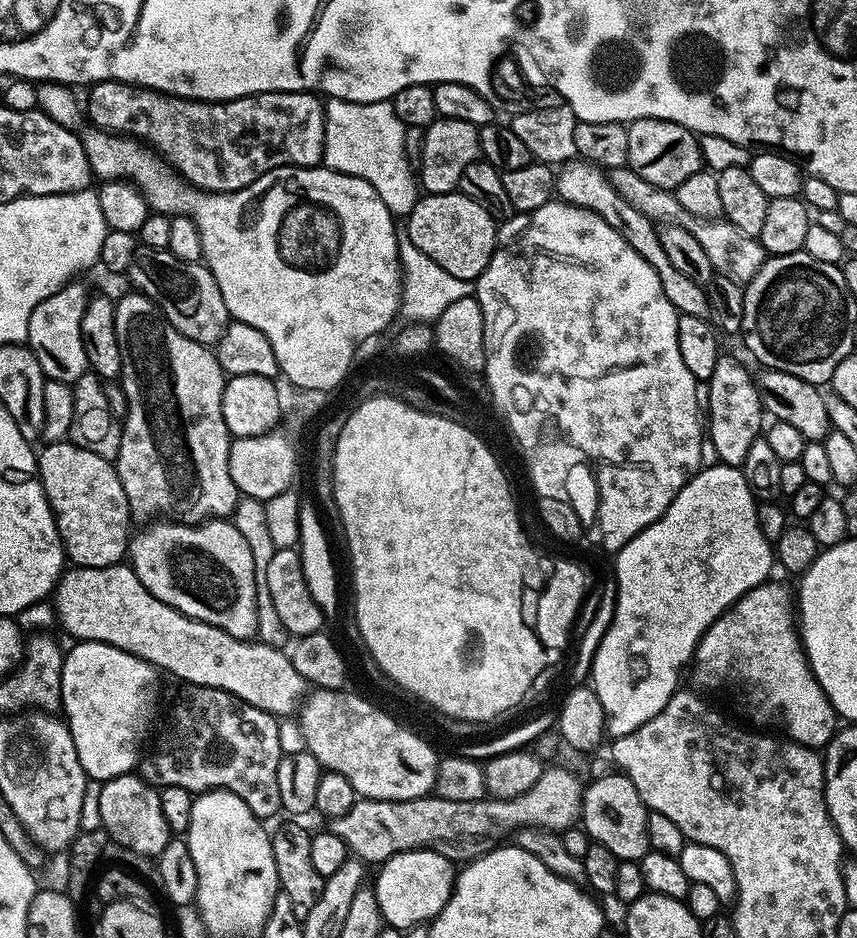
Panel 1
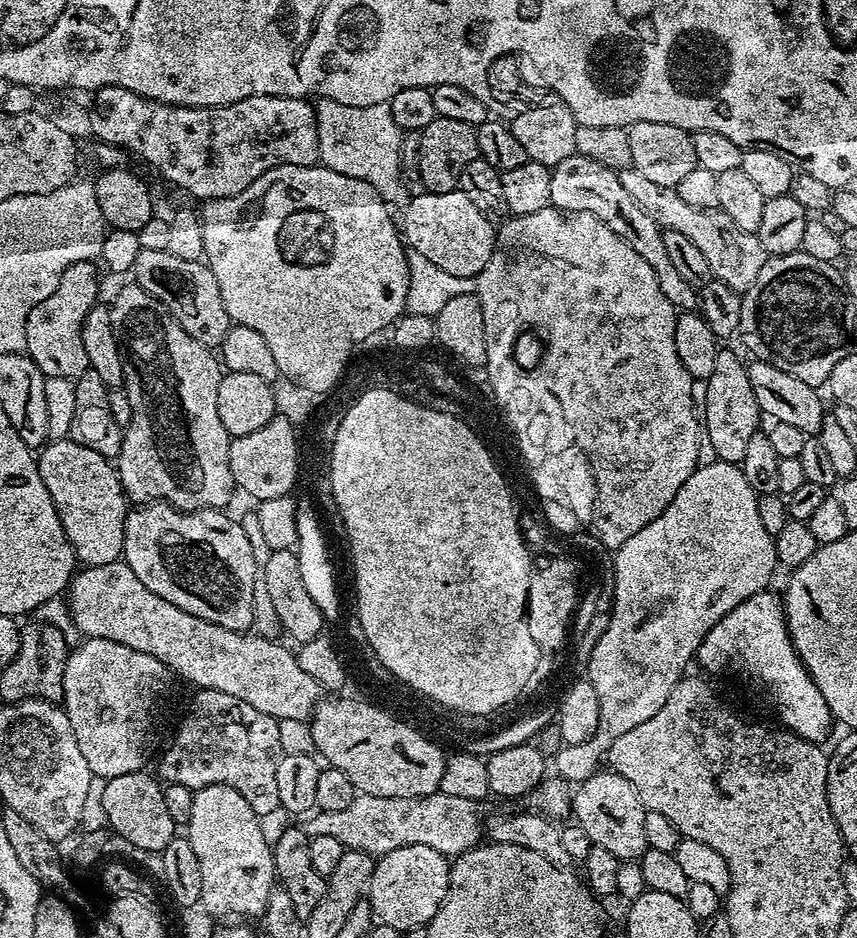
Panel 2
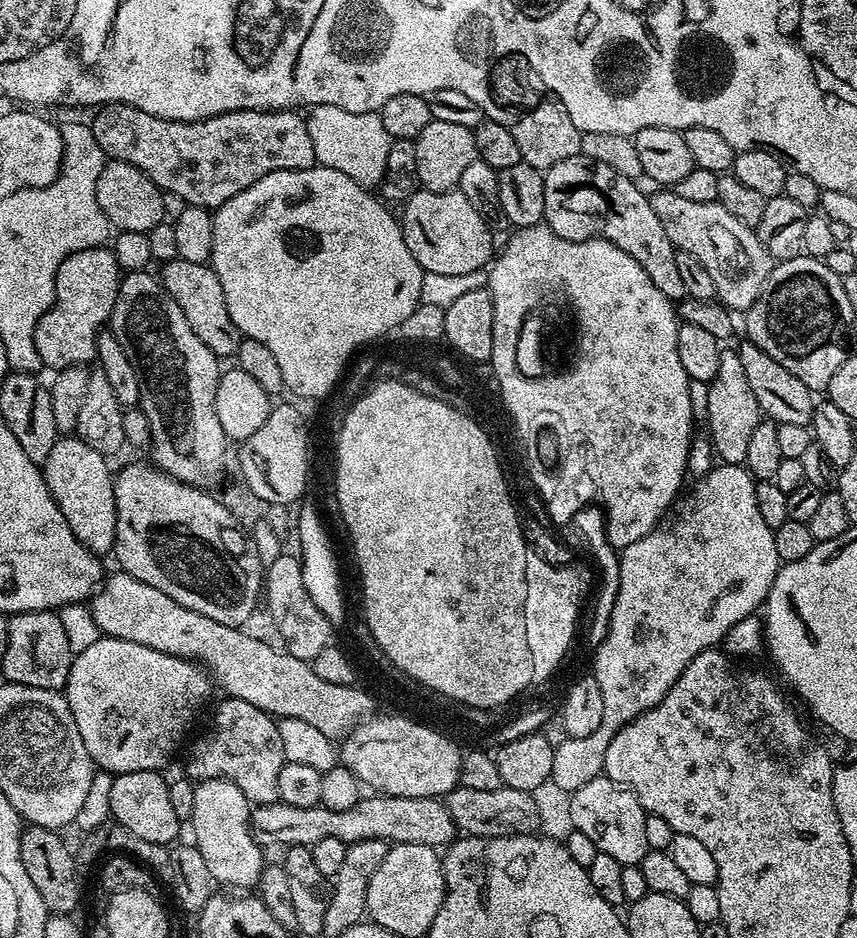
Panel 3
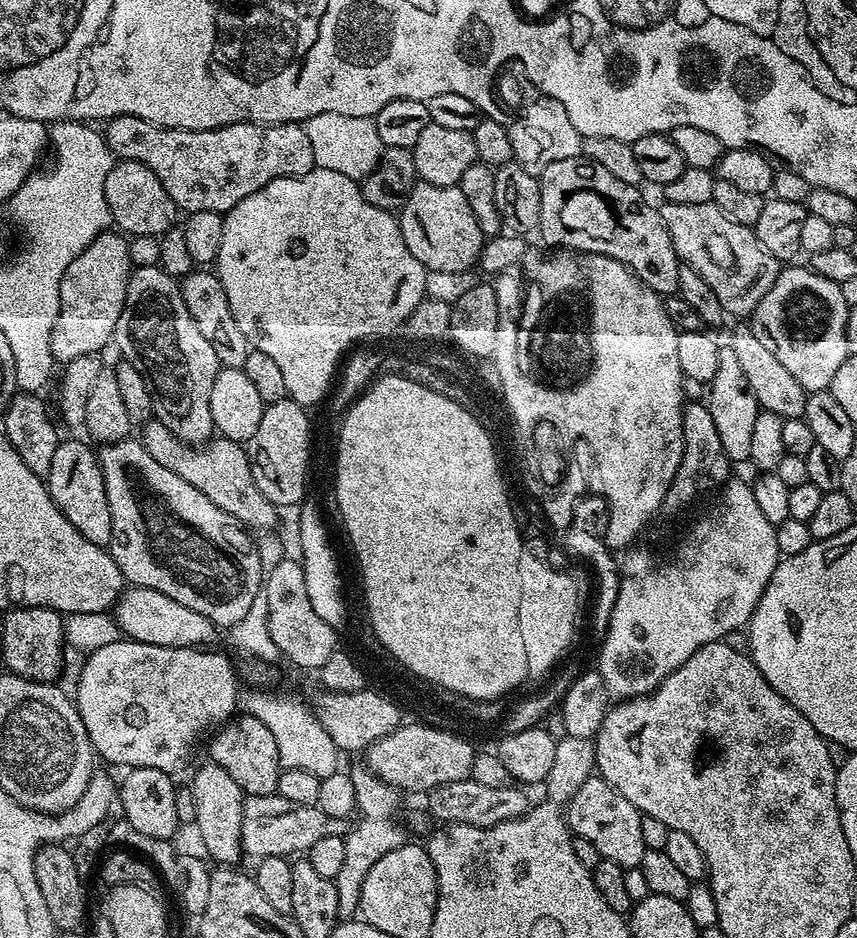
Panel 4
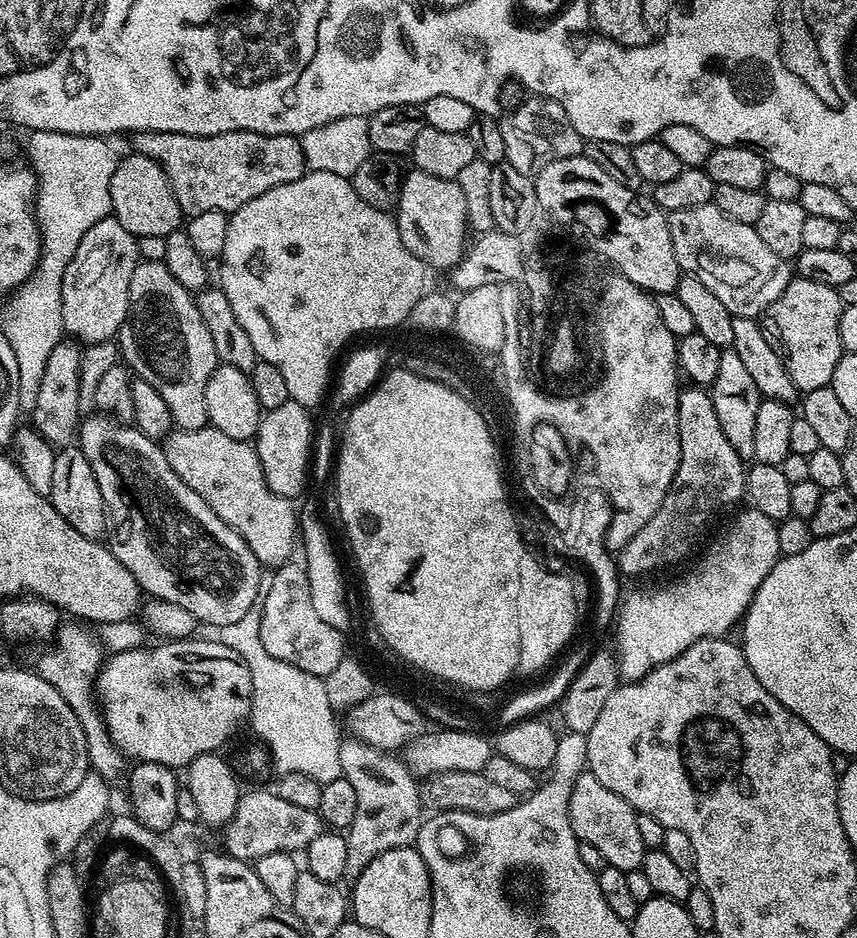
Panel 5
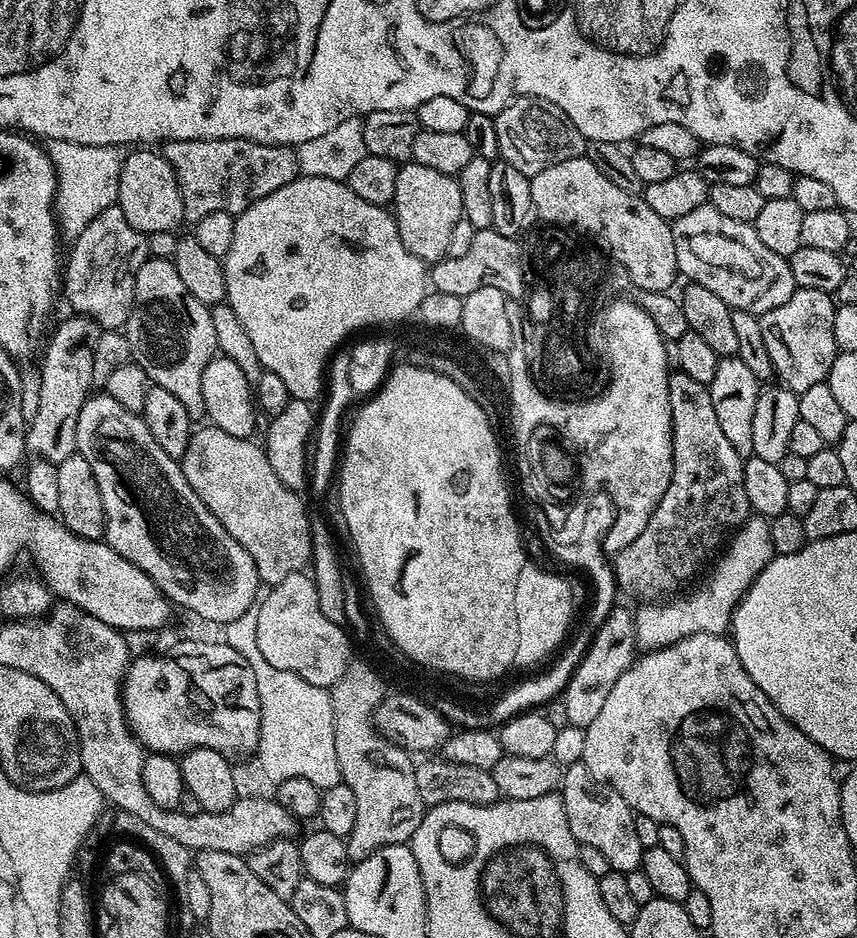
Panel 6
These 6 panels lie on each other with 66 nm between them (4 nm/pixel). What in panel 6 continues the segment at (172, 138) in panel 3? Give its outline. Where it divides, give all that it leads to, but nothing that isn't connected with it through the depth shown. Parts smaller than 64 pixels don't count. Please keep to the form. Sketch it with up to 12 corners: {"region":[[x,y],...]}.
{"region":[[170,140],[185,221],[239,216],[300,175],[296,148]]}

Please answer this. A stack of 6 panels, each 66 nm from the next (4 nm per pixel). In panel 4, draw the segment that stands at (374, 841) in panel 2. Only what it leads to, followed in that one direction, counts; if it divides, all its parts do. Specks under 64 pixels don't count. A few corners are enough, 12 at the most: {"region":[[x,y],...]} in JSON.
{"region":[[275,794],[248,796],[240,847],[299,857],[343,819]]}

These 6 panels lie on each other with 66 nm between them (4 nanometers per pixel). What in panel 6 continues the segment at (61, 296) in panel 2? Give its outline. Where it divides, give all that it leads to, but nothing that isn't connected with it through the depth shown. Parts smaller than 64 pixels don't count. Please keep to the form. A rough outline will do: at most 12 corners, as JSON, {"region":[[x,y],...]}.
{"region":[[119,206],[71,241],[62,296],[104,330],[128,323],[148,237]]}

